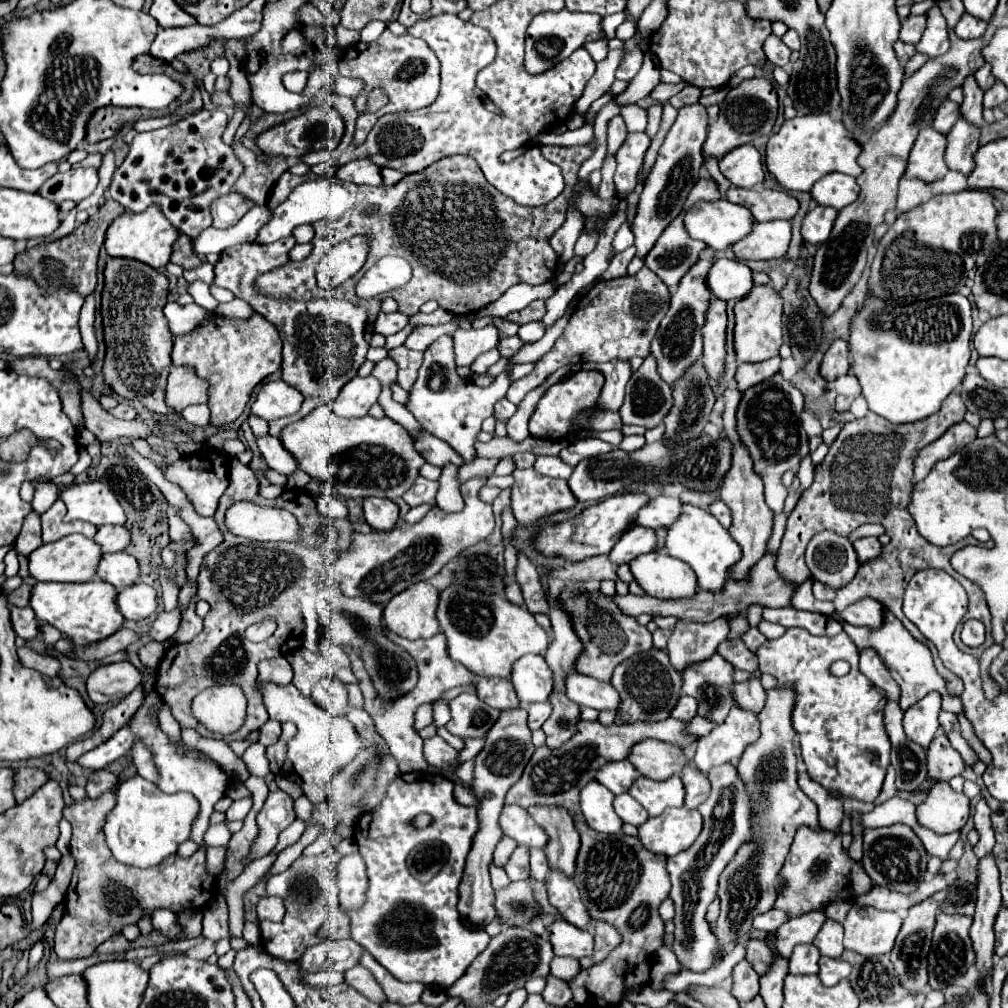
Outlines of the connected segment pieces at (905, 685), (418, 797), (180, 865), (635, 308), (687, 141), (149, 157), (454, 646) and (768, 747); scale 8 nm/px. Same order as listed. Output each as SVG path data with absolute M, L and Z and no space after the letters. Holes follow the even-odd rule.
M886 610L884 614L884 626L880 630L870 630L868 627L856 627L848 624L848 622L842 623L843 630L852 638L852 642L858 646L858 650L866 648L866 646L872 646L884 660L884 664L890 668L892 672L892 678L896 680L896 684L900 686L900 708L902 712L906 712L912 704L916 704L918 700L922 700L930 690L938 690L942 694L942 698L946 700L946 710L948 712L954 712L954 714L964 714L964 706L962 706L962 700L956 698L956 696L948 696L946 694L946 684L944 684L944 678L938 674L934 662L932 662L932 654L928 650L926 644L918 642L904 626L902 622Z
M436 772L400 774L388 784L378 808L364 812L354 824L354 840L368 868L368 890L366 902L360 908L348 910L340 906L340 910L350 918L350 938L402 982L450 988L490 942L488 932L478 926L466 926L456 908L466 856L478 832L478 816L474 806L456 804L452 788L454 784ZM422 812L432 816L432 824L424 830L408 826ZM435 841L450 848L448 862L428 884L420 884L410 876L406 856L416 846L428 846Z
M118 784L104 792L100 798L76 800L64 808L66 820L72 824L70 854L76 862L72 882L66 894L66 914L56 928L54 954L62 960L92 956L96 946L106 938L118 934L122 926L138 922L140 916L152 914L156 908L168 908L174 912L188 908L204 908L212 900L212 886L216 876L206 874L206 850L198 848L190 858L168 856L156 868L132 868L120 864L104 840L104 818L114 808L114 792Z
M646 266L634 276L622 276L614 280L598 280L590 292L586 292L566 330L556 340L552 350L536 360L534 370L512 382L506 398L512 404L520 404L524 396L538 388L552 372L566 364L578 362L608 362L608 360L630 360L632 356L646 358L650 354L650 340L654 338L660 320L670 308L670 292L666 284Z
M692 104L692 106L684 106L678 112L678 118L676 118L674 126L670 128L670 132L658 152L656 164L652 166L650 174L644 180L638 214L632 222L632 232L636 236L634 246L638 250L636 256L644 258L652 250L652 246L656 244L656 240L660 238L664 228L682 212L688 192L694 188L696 180L700 178L700 168L704 164L702 144L706 140L706 132L708 132L706 108L702 108L700 104Z
M204 108L166 128L136 134L126 160L112 174L110 196L132 212L144 212L144 208L156 204L180 232L196 240L212 224L210 202L228 194L242 174L242 164L234 150L222 142L226 126L228 116L224 110Z
M450 584L440 592L436 610L440 632L448 640L448 656L464 664L476 676L508 678L512 664L524 654L544 654L548 634L536 624L534 616L524 608L508 602L500 594L484 594L458 584Z
M782 684L766 692L766 706L758 714L760 720L760 738L746 748L746 752L740 758L740 764L736 770L740 772L740 778L744 780L744 786L748 788L748 796L752 796L752 840L744 842L736 856L728 862L724 872L720 874L720 916L716 922L716 928L712 930L720 942L722 948L726 944L736 944L738 940L746 938L752 928L752 918L758 914L764 914L772 908L776 900L776 886L778 886L778 872L786 860L786 854L790 852L790 844L794 840L794 834L800 826L818 828L818 810L816 804L800 790L796 782L796 754L794 754L794 728L792 728L792 704L796 704L796 692L792 692L792 684Z

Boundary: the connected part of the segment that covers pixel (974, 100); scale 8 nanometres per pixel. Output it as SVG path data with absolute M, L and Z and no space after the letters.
M970 76L968 80L964 80L962 84L964 90L964 102L962 102L962 118L966 118L970 124L976 124L978 128L982 128L984 118L982 118L982 94L974 76Z

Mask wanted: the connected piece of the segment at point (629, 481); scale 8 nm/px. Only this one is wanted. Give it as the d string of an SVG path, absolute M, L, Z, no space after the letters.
M702 434L696 440L688 440L688 444L668 444L668 440L660 440L654 444L646 444L644 448L634 452L614 448L604 456L582 460L574 468L568 486L580 502L602 500L618 494L620 490L626 492L626 488L634 488L644 482L684 484L690 490L714 494L720 490L720 484L724 482L724 476L728 474L730 466L732 466L732 444L728 444L728 440L724 438L714 440Z

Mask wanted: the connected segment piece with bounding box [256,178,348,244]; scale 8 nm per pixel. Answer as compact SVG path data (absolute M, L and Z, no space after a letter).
M316 178L308 180L292 190L286 202L282 202L278 208L272 210L272 220L258 232L256 242L258 244L272 244L284 236L290 236L292 230L300 224L314 224L316 220L334 220L338 214L344 212L348 202L348 190L336 182L334 178Z

